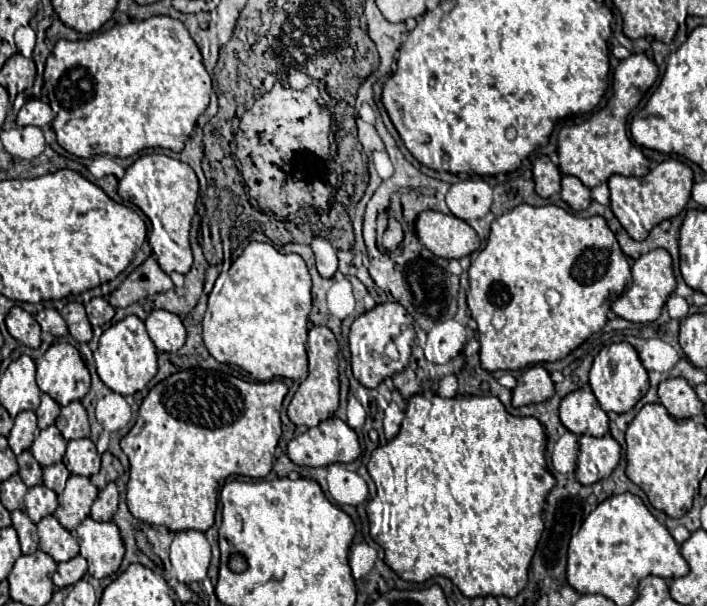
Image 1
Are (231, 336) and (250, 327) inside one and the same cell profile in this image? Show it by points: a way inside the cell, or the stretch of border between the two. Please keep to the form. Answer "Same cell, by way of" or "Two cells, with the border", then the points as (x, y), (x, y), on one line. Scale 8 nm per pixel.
Same cell, by way of (235, 337)

